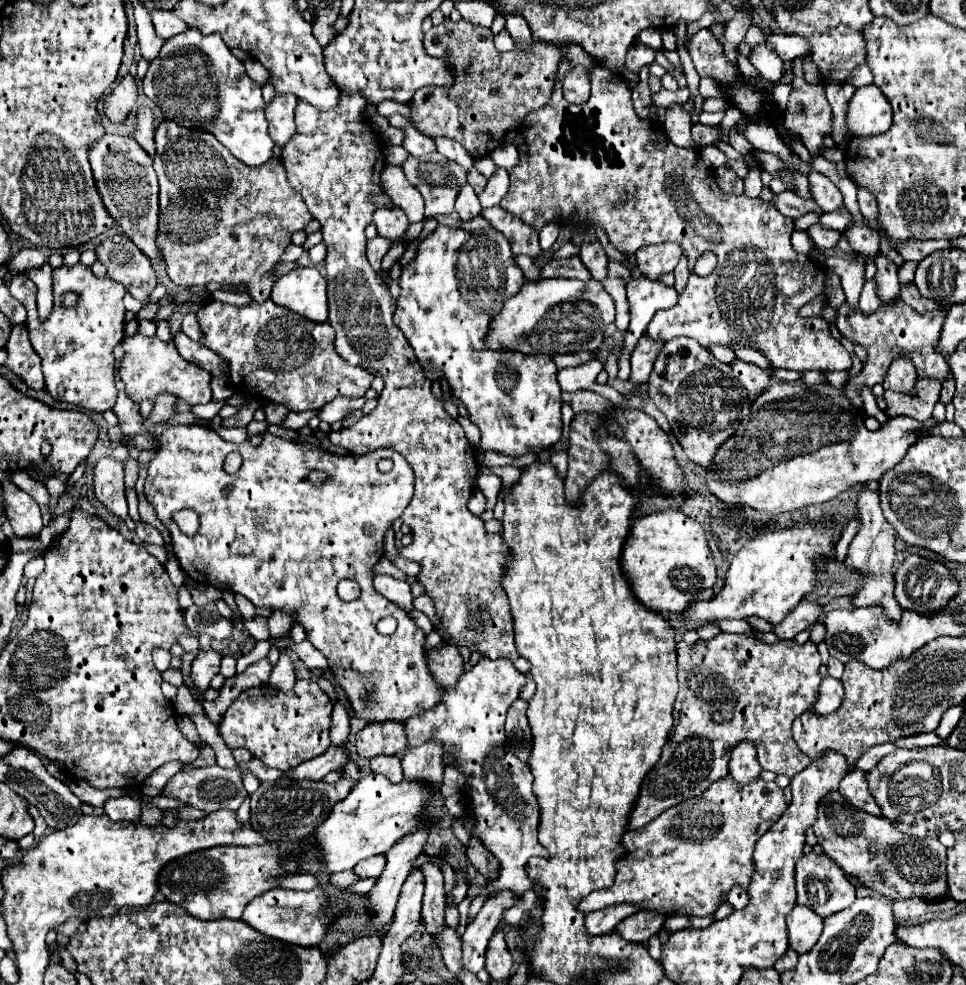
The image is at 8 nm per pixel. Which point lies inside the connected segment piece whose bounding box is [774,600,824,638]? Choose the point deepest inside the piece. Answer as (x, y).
(808, 613)

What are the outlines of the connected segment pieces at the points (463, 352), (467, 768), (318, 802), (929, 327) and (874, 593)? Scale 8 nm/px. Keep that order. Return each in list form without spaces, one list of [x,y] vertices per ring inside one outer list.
[[[438,224],[436,230],[420,244],[414,262],[402,270],[400,298],[396,302],[394,324],[402,330],[406,340],[416,352],[424,370],[440,370],[448,380],[452,392],[464,402],[470,412],[470,422],[480,430],[478,452],[498,452],[504,456],[520,458],[526,452],[542,450],[534,444],[556,444],[562,436],[562,390],[558,384],[558,368],[548,354],[522,354],[522,352],[496,352],[490,350],[486,338],[490,334],[490,320],[496,316],[504,300],[518,294],[526,282],[524,272],[514,260],[508,240],[494,228],[484,230],[456,230]]]
[[[482,658],[476,666],[472,666],[468,672],[464,672],[458,678],[456,686],[444,690],[440,702],[434,708],[430,708],[418,716],[412,716],[404,724],[406,734],[408,734],[408,746],[420,746],[422,742],[434,738],[434,740],[444,744],[444,764],[450,762],[450,754],[458,756],[460,770],[466,774],[466,792],[470,790],[470,796],[472,796],[472,806],[474,806],[474,816],[476,816],[474,834],[484,842],[484,846],[500,862],[500,876],[496,878],[496,882],[488,882],[482,893],[472,900],[468,912],[470,920],[476,917],[490,892],[512,890],[516,894],[524,894],[526,890],[532,890],[534,882],[526,874],[526,862],[532,856],[546,856],[546,848],[538,842],[538,836],[536,836],[540,812],[538,812],[538,802],[532,794],[534,776],[532,776],[528,764],[524,764],[516,754],[510,754],[510,746],[508,746],[506,734],[504,734],[506,710],[518,698],[524,682],[526,682],[524,674],[520,674],[510,660]]]
[[[278,778],[274,782],[262,782],[252,794],[252,826],[266,840],[302,840],[312,838],[314,830],[330,816],[332,806],[342,802],[354,788],[352,780],[324,782],[324,780],[292,780]]]
[[[902,300],[898,304],[892,306],[882,306],[878,308],[878,312],[864,316],[860,310],[852,310],[848,304],[842,304],[838,308],[838,318],[836,318],[836,326],[840,328],[840,334],[844,338],[848,338],[854,344],[862,344],[868,350],[868,362],[864,364],[862,372],[852,378],[846,386],[846,394],[852,400],[852,404],[856,408],[862,408],[862,400],[860,400],[860,388],[866,386],[874,386],[878,382],[884,380],[886,368],[890,366],[892,358],[896,358],[896,354],[904,352],[912,358],[916,372],[920,376],[928,376],[928,378],[936,378],[940,382],[944,382],[950,374],[950,366],[946,360],[942,360],[942,356],[938,356],[938,352],[934,352],[934,344],[938,342],[940,330],[942,330],[942,320],[944,320],[944,308],[930,312],[930,314],[918,314],[914,312],[910,306],[906,306]]]
[[[870,486],[870,490],[862,492],[858,498],[858,518],[862,520],[862,528],[856,534],[856,538],[850,544],[848,556],[846,556],[846,564],[848,568],[856,568],[860,572],[866,572],[870,578],[864,580],[864,586],[858,590],[856,598],[854,598],[854,606],[874,606],[880,604],[886,608],[886,614],[892,620],[898,620],[898,608],[900,604],[894,598],[894,572],[892,572],[892,564],[896,560],[896,552],[894,552],[894,538],[896,532],[894,528],[886,522],[886,518],[882,516],[882,508],[878,504],[878,492],[874,486]]]

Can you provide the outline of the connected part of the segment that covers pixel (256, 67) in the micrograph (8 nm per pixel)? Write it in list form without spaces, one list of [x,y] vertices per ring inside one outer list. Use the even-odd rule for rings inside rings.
[[[248,56],[246,60],[244,60],[244,66],[246,66],[246,72],[248,72],[248,76],[250,78],[254,78],[258,84],[264,84],[266,80],[270,80],[270,74],[268,74],[268,70],[256,60],[256,58],[252,58],[252,56]]]

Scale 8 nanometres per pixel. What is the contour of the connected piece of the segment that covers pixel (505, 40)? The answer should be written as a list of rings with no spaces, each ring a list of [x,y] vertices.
[[[506,28],[496,36],[496,40],[494,40],[494,42],[496,42],[496,48],[498,48],[500,52],[506,52],[506,50],[510,50],[510,48],[514,46],[514,40],[512,40],[512,36],[508,34],[508,30],[506,30]]]

